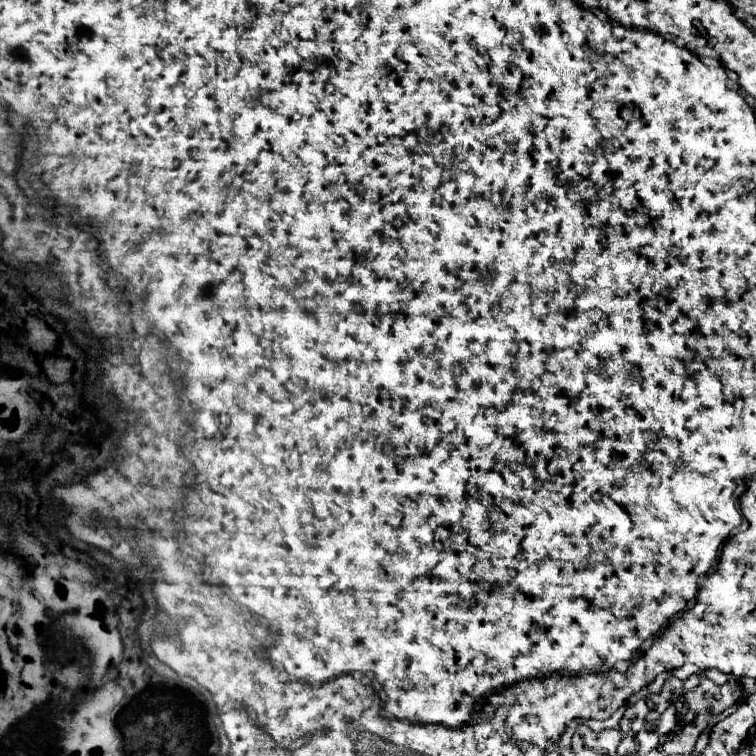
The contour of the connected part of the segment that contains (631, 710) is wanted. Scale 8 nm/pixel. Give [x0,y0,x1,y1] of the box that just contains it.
[619,699,651,734]

